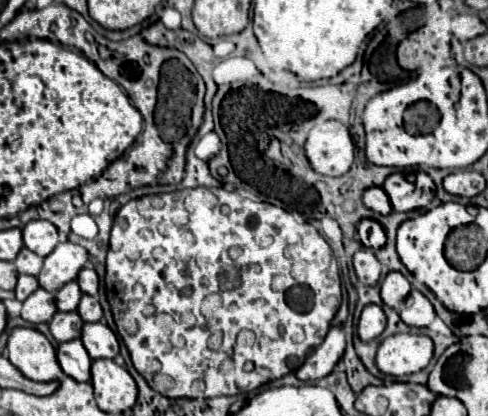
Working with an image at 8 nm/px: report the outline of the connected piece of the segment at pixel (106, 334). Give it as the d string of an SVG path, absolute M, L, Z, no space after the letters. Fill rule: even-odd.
M102 322L82 326L82 344L92 360L114 358L120 350L116 334Z

